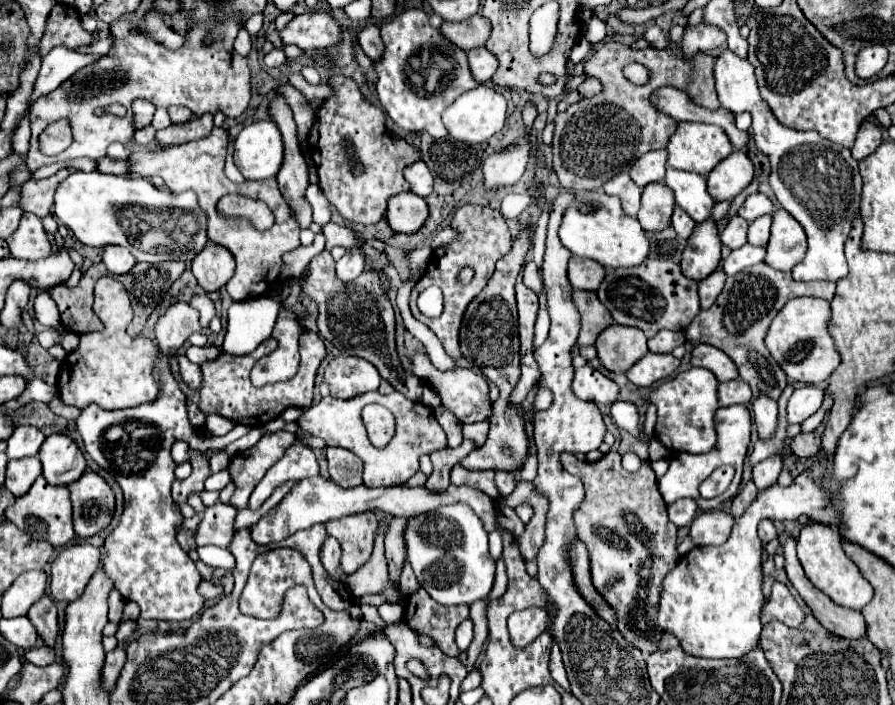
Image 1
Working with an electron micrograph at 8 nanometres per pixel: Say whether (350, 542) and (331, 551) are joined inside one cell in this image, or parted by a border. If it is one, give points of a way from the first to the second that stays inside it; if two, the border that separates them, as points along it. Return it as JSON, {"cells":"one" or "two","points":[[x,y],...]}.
{"cells":"two","points":[[328,536],[335,537],[335,539],[341,544],[342,555],[340,558],[340,564],[343,568],[343,571],[348,576]]}

